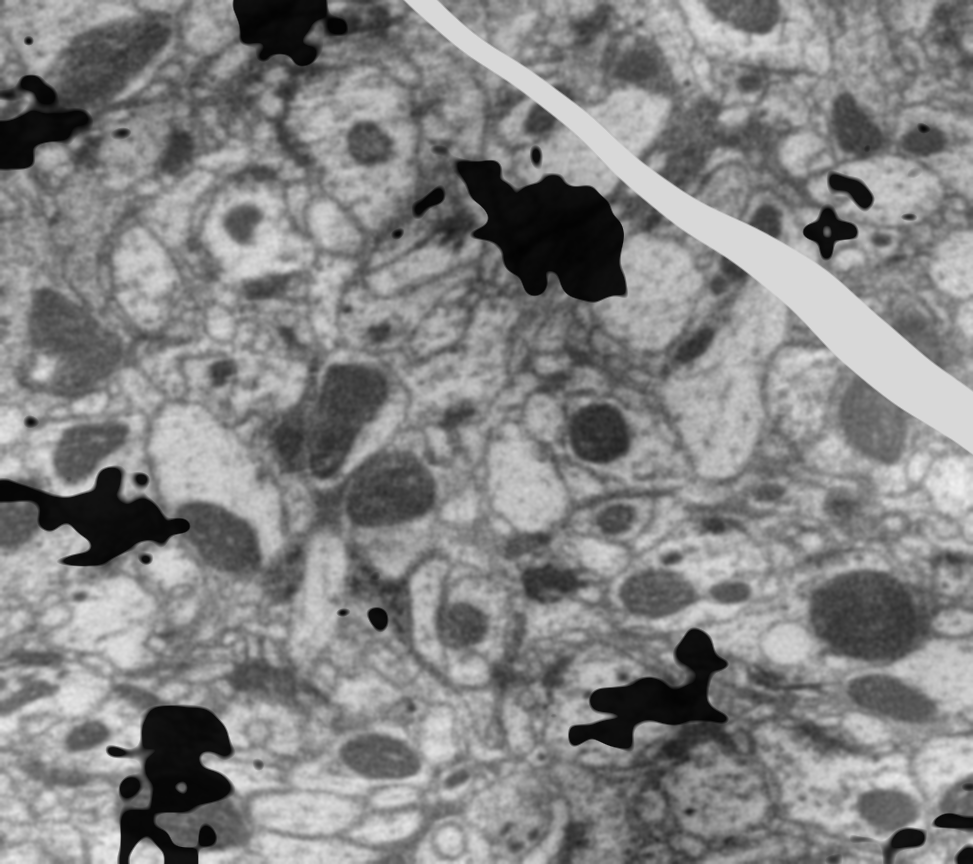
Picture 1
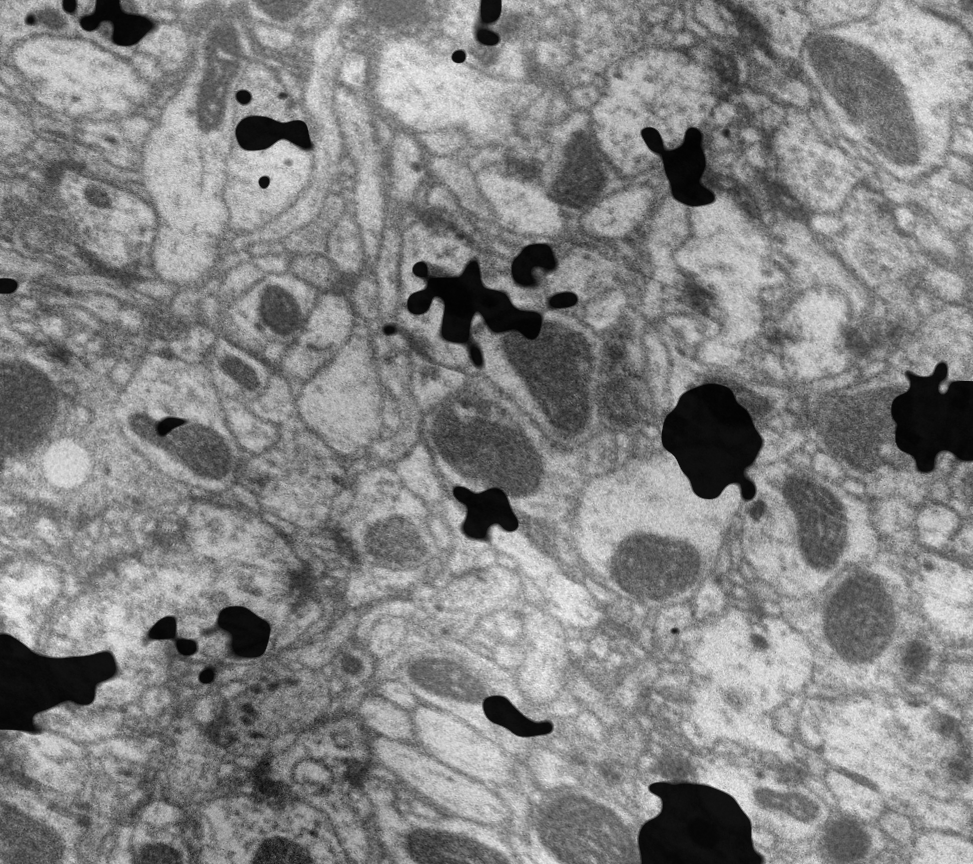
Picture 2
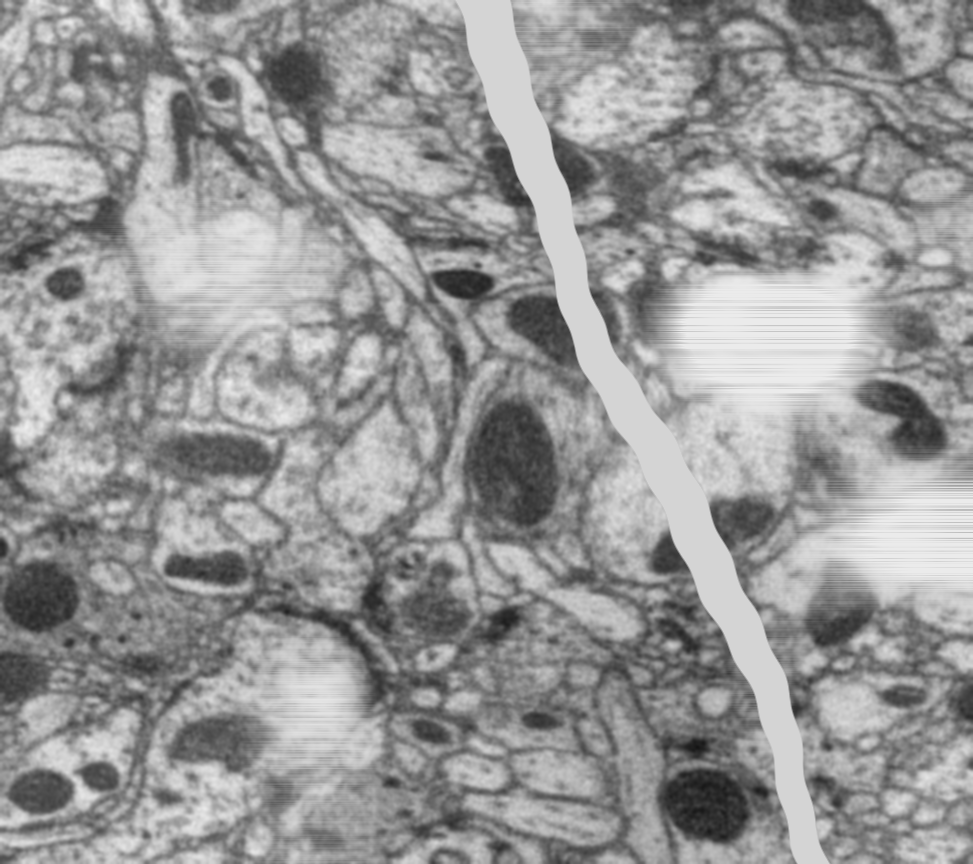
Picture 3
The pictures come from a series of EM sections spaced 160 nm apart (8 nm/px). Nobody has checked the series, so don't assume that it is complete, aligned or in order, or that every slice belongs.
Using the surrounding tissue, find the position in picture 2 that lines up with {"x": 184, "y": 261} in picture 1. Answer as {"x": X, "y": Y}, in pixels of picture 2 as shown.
{"x": 780, "y": 292}

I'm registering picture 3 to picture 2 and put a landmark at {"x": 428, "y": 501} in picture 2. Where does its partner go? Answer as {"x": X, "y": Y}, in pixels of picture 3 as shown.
{"x": 456, "y": 561}

